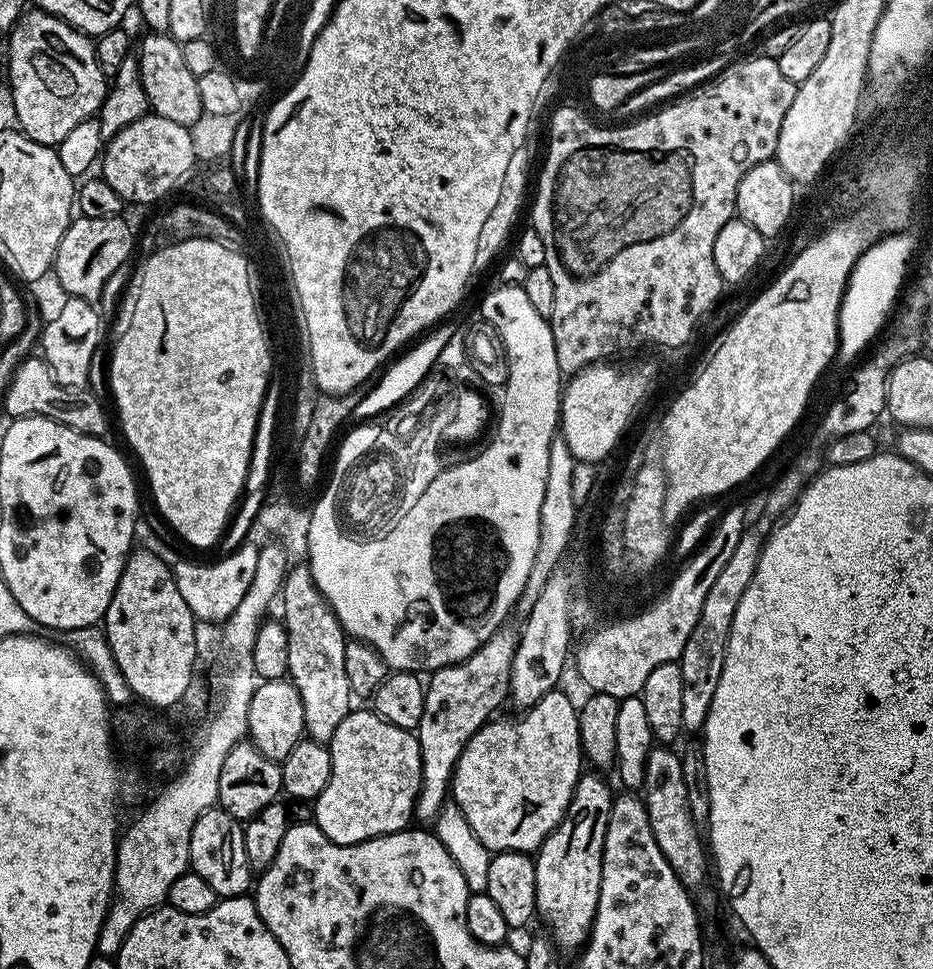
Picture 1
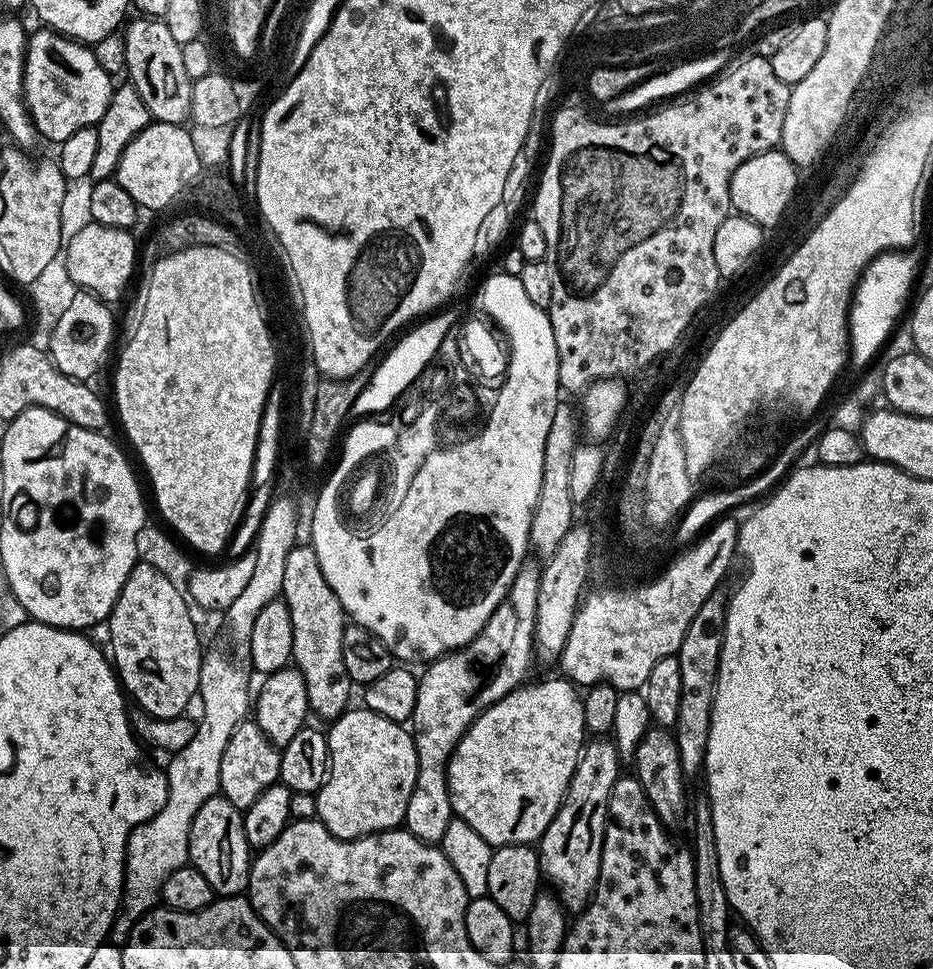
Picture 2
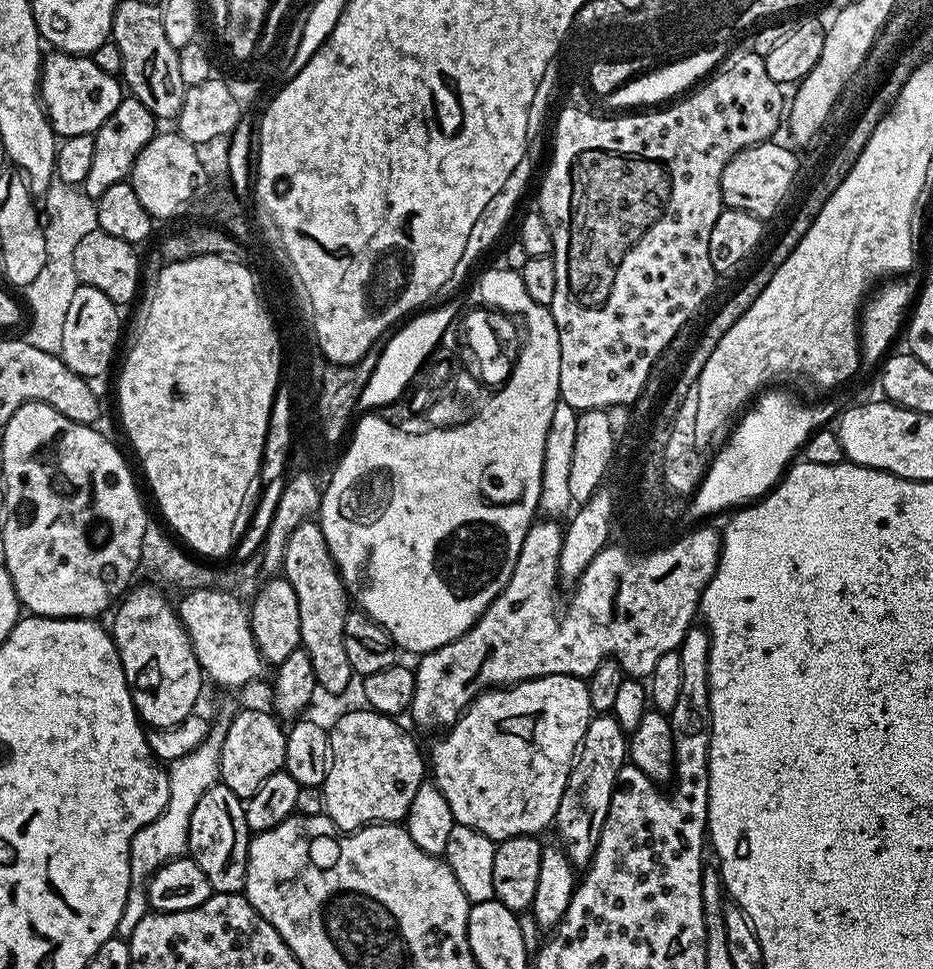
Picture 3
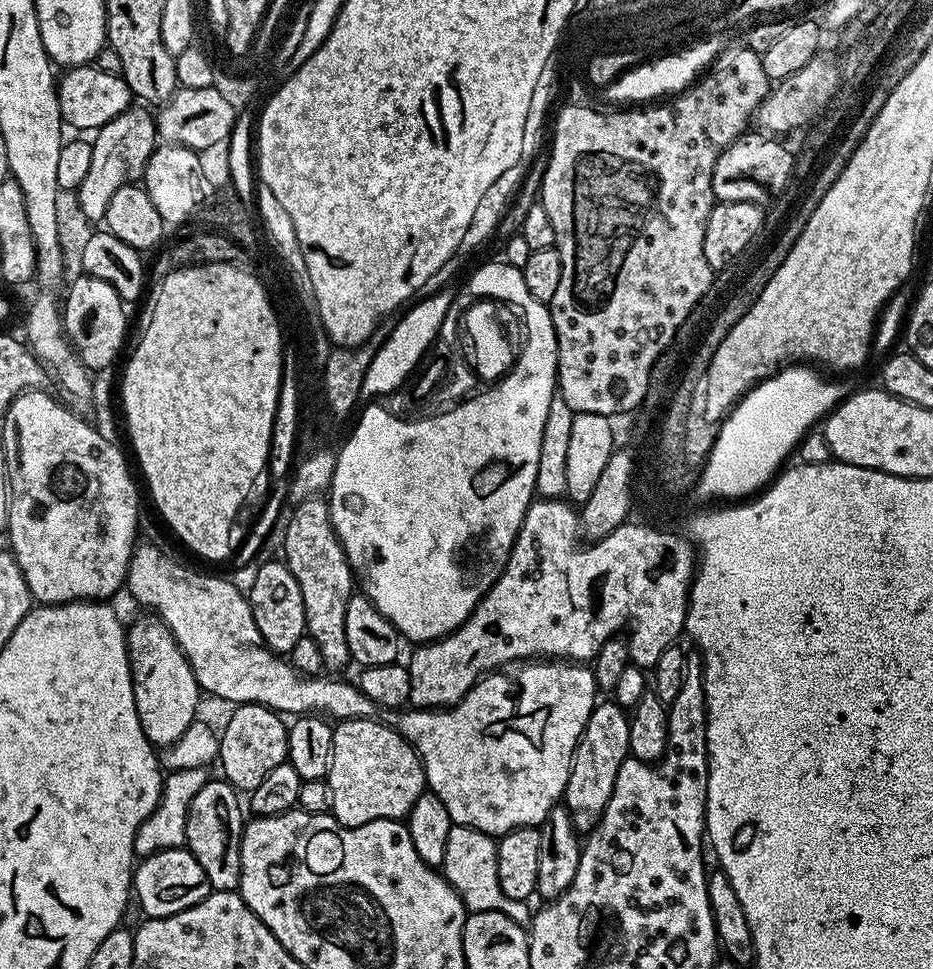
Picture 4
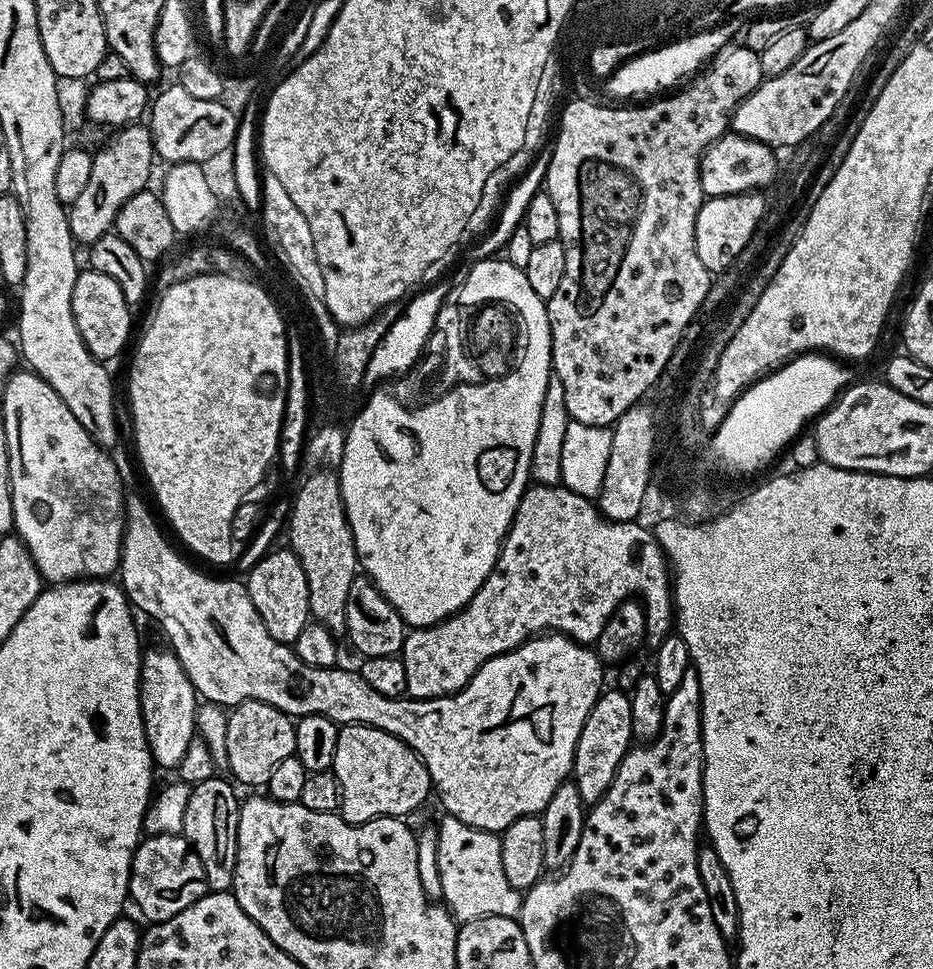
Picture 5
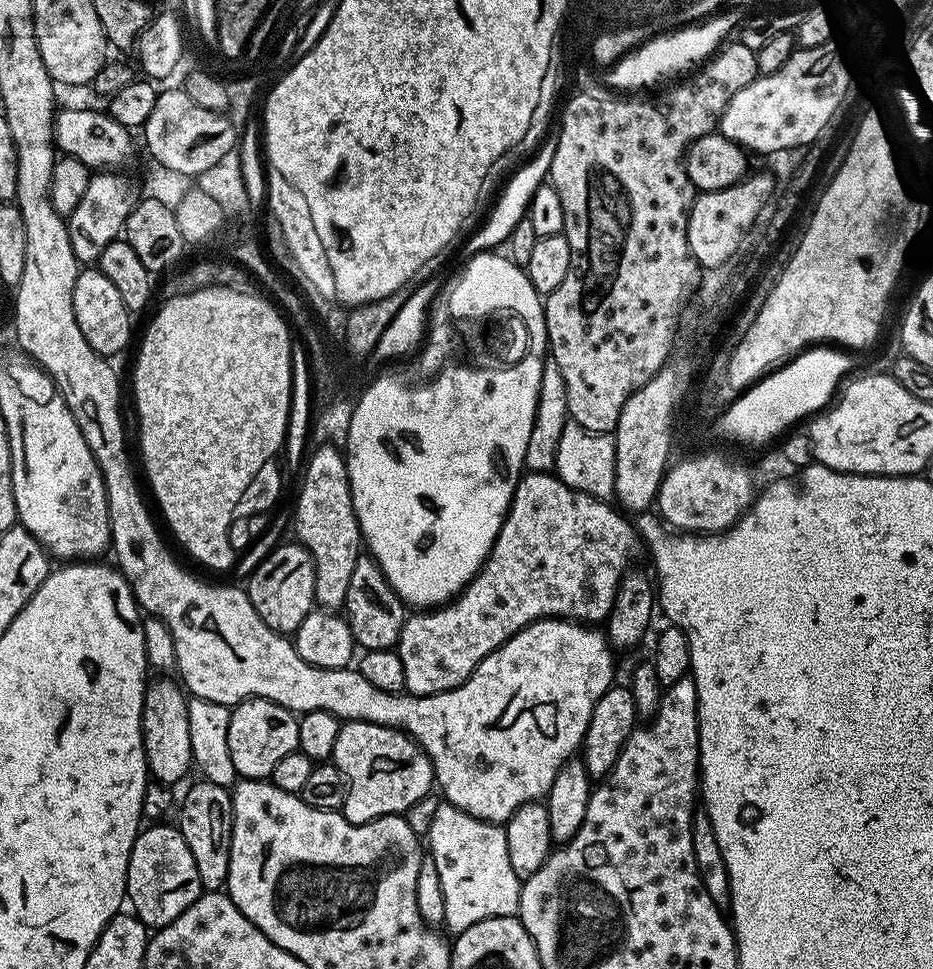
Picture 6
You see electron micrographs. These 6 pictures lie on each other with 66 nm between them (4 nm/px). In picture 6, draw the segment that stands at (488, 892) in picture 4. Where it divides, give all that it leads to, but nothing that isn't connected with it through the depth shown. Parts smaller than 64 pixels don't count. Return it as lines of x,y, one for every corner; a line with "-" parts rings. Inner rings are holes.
440,802
433,810
432,821
428,824
426,848
434,866
438,866
438,878
442,882
442,898
446,898
443,927
449,928
452,934
470,930
474,922
482,922
486,918
516,916
519,913
522,881
518,878
518,874
514,874
514,866
510,866
510,850
506,850
506,834
501,825
479,820
458,810
453,804

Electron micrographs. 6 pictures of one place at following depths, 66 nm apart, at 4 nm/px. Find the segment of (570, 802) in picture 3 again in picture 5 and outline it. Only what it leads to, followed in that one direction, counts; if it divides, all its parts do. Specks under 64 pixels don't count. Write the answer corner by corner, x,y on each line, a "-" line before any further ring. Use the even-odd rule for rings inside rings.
624,690
608,691
601,691
590,714
586,714
586,722
582,726
582,734
578,734
578,746
572,759
571,779
575,780
578,794
588,806
598,803
602,794
606,794
610,782
614,782
614,774
618,774
622,758
634,744
630,730
630,695

